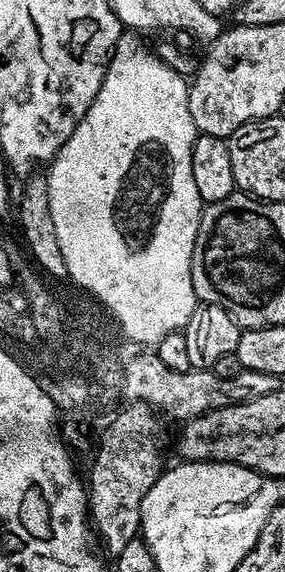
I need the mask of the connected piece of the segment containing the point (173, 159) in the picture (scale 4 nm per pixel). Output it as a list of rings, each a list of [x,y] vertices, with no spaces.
[[[122,38],[117,41],[113,56],[109,59],[109,69],[103,78],[103,86],[99,86],[99,94],[95,102],[87,110],[87,114],[75,126],[71,138],[57,151],[48,165],[49,173],[49,205],[51,219],[55,221],[55,238],[59,238],[59,250],[63,250],[63,262],[69,271],[68,279],[74,280],[81,288],[90,292],[92,299],[121,327],[121,332],[129,340],[141,346],[156,346],[167,334],[179,332],[185,328],[199,301],[191,282],[191,262],[195,250],[195,238],[199,230],[203,201],[199,198],[199,190],[195,187],[195,174],[191,174],[191,154],[193,142],[199,133],[191,118],[189,109],[189,84],[186,77],[175,74],[157,56],[152,47],[144,48],[137,40]]]

